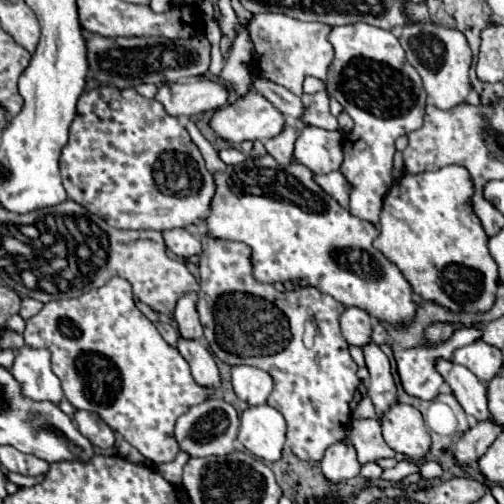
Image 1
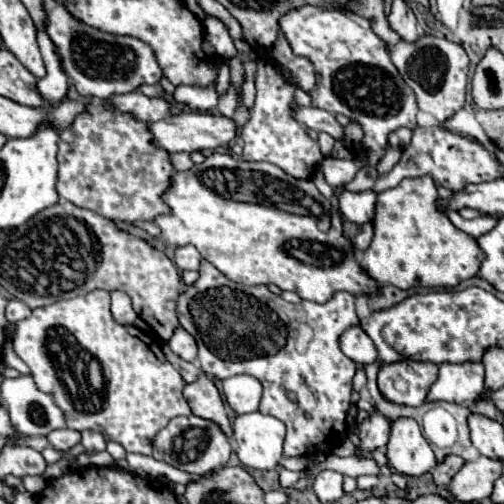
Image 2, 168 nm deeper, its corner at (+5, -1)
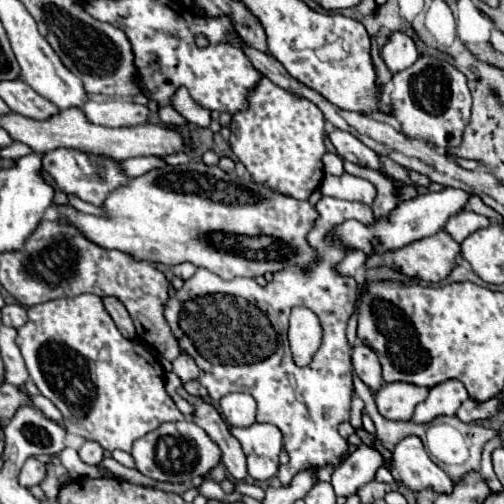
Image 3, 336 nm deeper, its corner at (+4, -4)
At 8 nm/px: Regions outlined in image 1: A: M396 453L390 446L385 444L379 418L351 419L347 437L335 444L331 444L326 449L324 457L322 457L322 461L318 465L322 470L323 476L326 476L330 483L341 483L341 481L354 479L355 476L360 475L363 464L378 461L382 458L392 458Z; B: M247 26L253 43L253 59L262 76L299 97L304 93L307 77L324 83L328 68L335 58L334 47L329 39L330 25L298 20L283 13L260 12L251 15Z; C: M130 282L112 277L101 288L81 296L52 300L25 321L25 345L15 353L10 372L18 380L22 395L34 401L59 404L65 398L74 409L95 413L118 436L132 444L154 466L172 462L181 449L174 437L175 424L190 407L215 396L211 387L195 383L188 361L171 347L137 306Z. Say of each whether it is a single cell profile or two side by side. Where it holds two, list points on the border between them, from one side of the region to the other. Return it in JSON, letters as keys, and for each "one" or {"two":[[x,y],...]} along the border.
{"A":{"two":[[347,437],[355,448],[357,459],[362,465]]},"B":"one","C":{"two":[[25,345],[45,347],[50,352],[51,371],[59,379],[61,390],[65,396]]}}

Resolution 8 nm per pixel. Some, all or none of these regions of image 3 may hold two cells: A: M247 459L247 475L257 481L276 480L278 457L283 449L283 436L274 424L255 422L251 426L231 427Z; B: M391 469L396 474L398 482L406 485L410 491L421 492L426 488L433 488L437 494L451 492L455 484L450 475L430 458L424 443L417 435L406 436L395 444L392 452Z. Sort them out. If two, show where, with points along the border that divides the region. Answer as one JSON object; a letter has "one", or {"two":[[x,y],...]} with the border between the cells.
{"A":"one","B":"one"}

